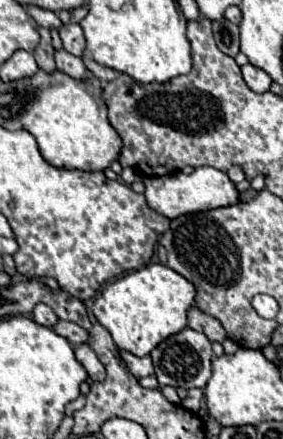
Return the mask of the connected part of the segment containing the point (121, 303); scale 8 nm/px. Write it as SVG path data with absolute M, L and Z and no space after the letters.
M146 264L144 268L110 282L94 300L92 312L112 334L118 348L128 350L134 356L148 356L162 340L188 326L186 312L194 308L194 298L196 288L184 276L164 264Z

